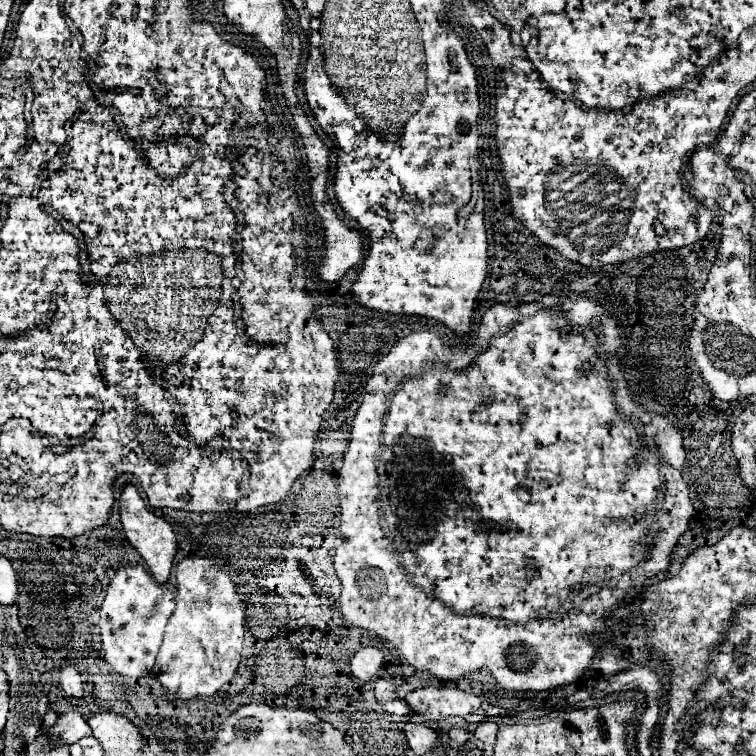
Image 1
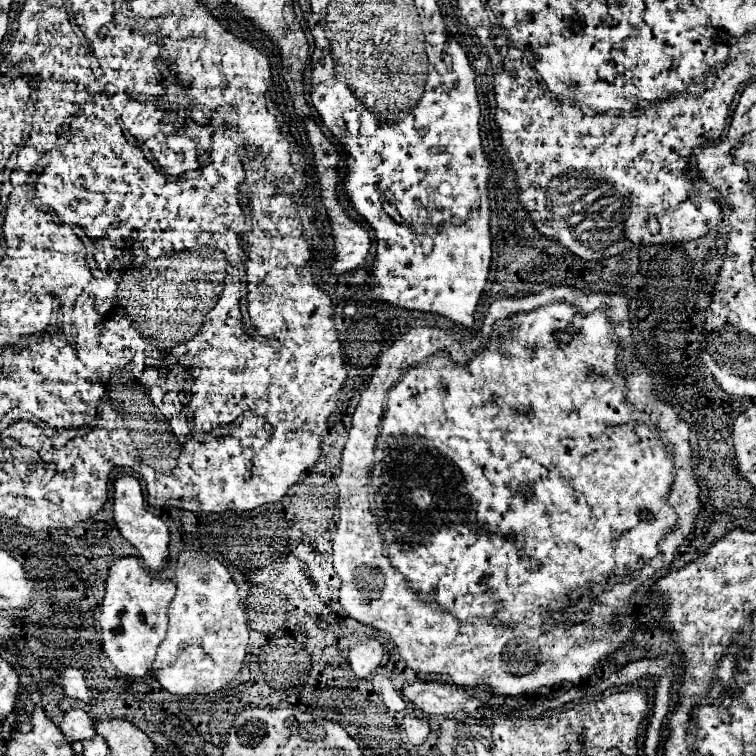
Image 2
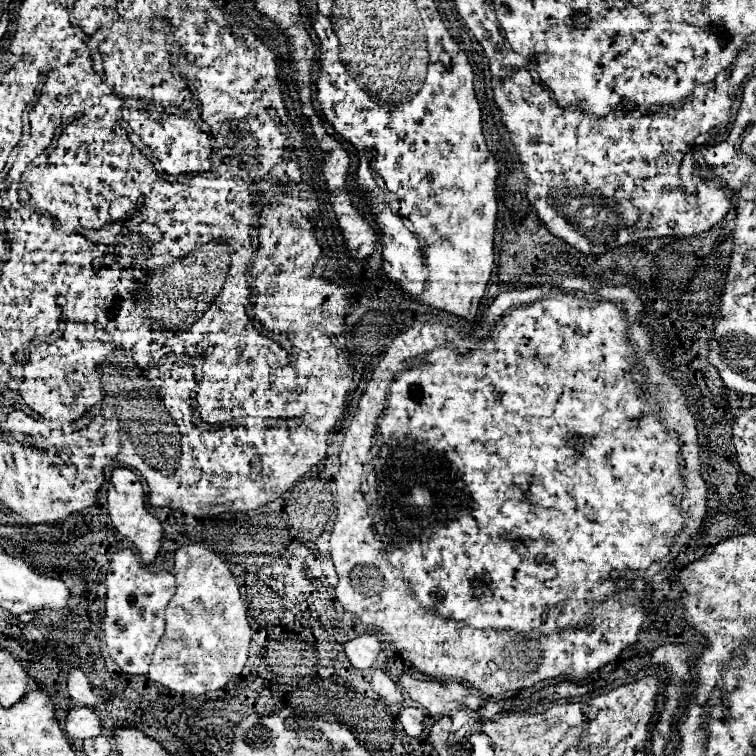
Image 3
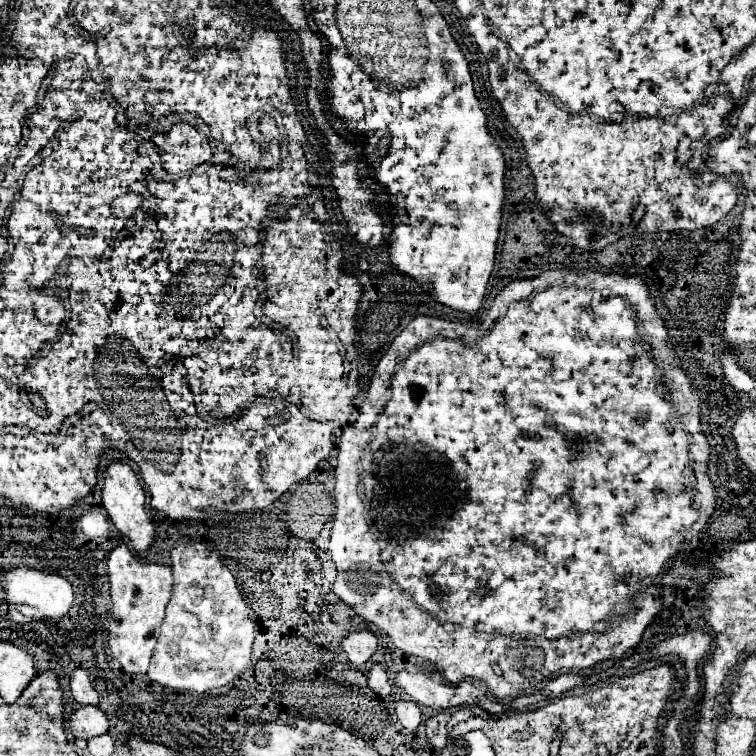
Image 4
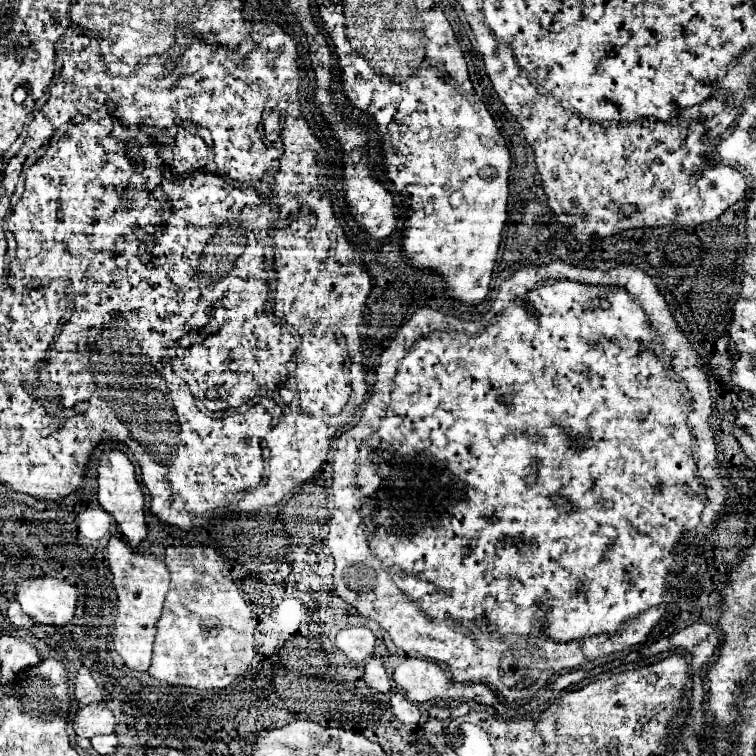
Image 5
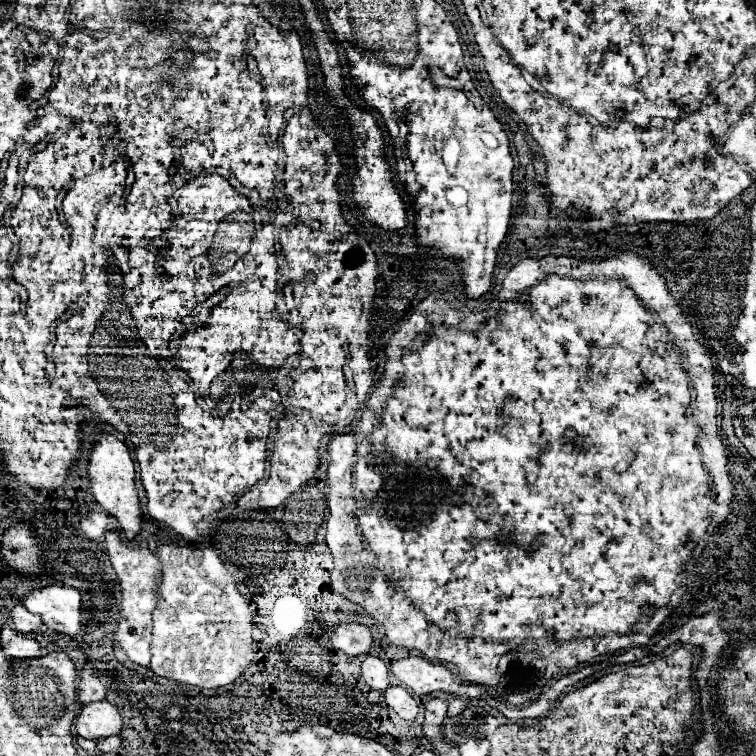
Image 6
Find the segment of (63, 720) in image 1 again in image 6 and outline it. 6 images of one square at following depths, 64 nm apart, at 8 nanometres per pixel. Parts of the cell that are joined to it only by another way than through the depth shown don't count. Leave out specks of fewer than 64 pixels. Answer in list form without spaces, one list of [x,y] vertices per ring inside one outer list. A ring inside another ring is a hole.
[[[108,700],[82,706],[80,714],[76,716],[76,732],[88,740],[120,734],[122,732],[120,710]]]

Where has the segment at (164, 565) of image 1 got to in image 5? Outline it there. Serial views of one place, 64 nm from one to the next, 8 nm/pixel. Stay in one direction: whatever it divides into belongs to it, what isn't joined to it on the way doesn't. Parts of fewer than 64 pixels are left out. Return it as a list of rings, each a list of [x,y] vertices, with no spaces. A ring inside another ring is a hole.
[[[110,448],[110,450],[104,450],[100,454],[96,484],[98,484],[98,502],[100,502],[100,506],[114,516],[114,520],[118,522],[118,526],[120,526],[122,534],[126,536],[128,544],[138,546],[138,542],[144,540],[146,534],[148,534],[146,520],[144,520],[144,496],[142,496],[142,490],[136,482],[134,466],[120,448]]]

